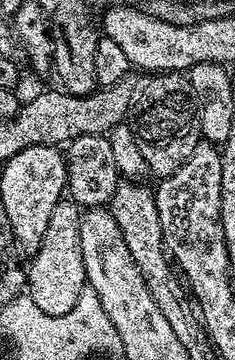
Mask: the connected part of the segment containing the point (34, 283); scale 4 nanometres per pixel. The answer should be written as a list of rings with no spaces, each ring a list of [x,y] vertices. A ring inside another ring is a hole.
[[[61,197],[60,202],[54,204],[54,213],[46,223],[46,236],[42,236],[38,252],[31,255],[29,262],[32,263],[27,263],[26,297],[29,302],[38,304],[46,316],[66,316],[66,312],[78,304],[78,296],[82,296],[86,289],[80,247],[81,213],[81,207],[71,198]]]

